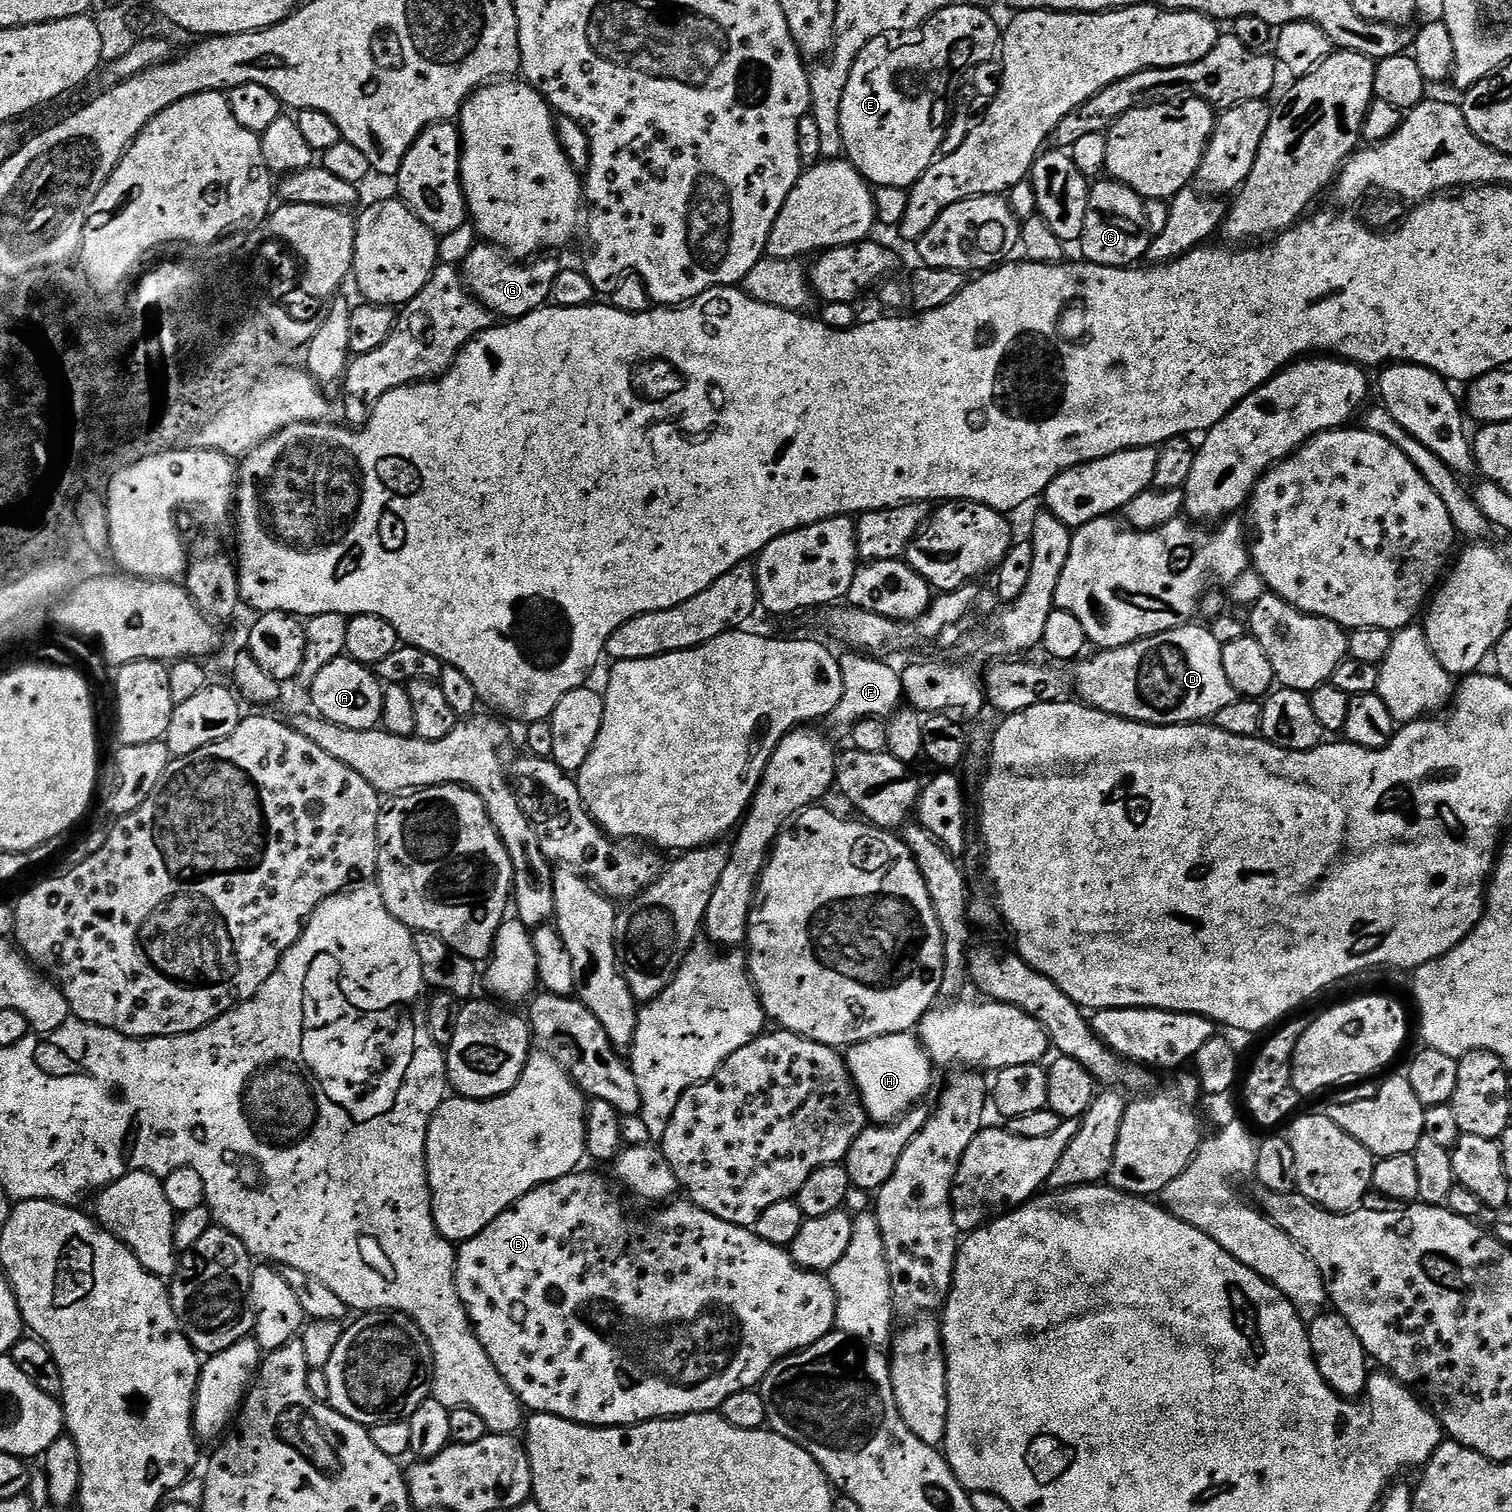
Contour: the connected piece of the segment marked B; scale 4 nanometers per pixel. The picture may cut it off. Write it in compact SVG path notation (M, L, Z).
M577 1170L569 1176L538 1186L513 1208L498 1214L498 1218L494 1218L482 1234L463 1241L456 1248L458 1296L462 1298L472 1329L478 1342L482 1342L490 1362L494 1362L498 1374L502 1374L506 1386L514 1390L529 1413L550 1414L563 1420L573 1420L576 1424L590 1424L593 1428L622 1428L645 1424L647 1420L716 1412L730 1394L756 1388L770 1366L808 1348L836 1328L836 1295L827 1275L800 1268L792 1261L791 1251L779 1244L766 1242L751 1228L739 1228L730 1222L722 1222L722 1218L714 1218L714 1214L702 1210L687 1198L673 1199L657 1207L660 1208L657 1212L635 1216L624 1209L619 1196L621 1193L608 1185L606 1177L584 1171Z

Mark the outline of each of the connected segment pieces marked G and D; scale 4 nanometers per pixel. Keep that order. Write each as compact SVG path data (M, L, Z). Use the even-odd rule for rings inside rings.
M478 242L474 250L470 254L466 254L462 265L462 275L469 292L476 297L476 301L481 306L487 308L492 313L493 317L499 318L504 322L521 320L526 314L545 307L552 300L554 282L558 278L558 274L562 271L562 264L559 264L556 260L548 259L552 258L536 258L531 262L521 262L512 259L503 248L498 248L495 244Z
M1193 622L1183 624L1181 628L1175 628L1169 632L1162 634L1154 634L1147 636L1141 640L1135 640L1133 644L1127 644L1121 648L1109 648L1107 650L1097 651L1093 660L1084 658L1075 665L1076 668L1076 692L1083 703L1110 713L1111 716L1121 716L1127 720L1136 720L1139 724L1194 724L1197 722L1211 721L1218 714L1218 710L1222 710L1225 706L1230 706L1230 702L1234 702L1238 695L1231 686L1230 681L1226 678L1225 667L1223 666L1223 650L1222 645L1214 638L1211 627L1204 626L1199 628L1199 623Z

